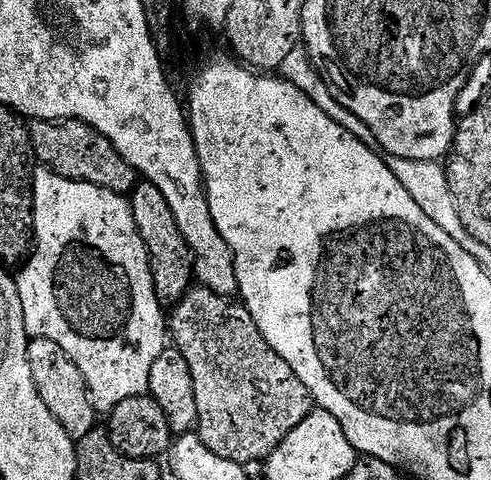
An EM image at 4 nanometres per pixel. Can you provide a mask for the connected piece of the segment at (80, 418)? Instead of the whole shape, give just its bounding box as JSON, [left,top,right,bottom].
[28,338,96,441]

